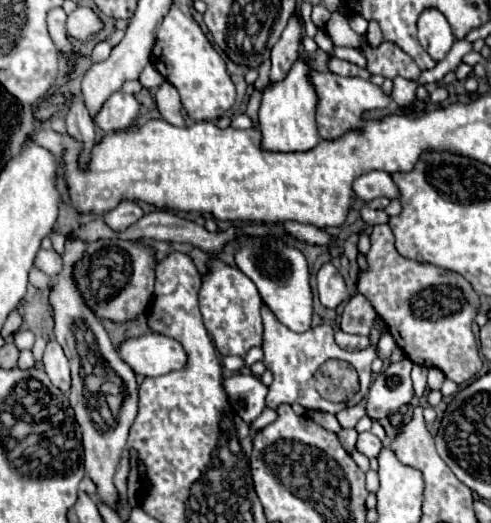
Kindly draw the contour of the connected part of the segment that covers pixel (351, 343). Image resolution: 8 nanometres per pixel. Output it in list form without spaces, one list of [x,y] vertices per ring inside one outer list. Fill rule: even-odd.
[[[337,330],[337,332],[335,332],[335,342],[337,342],[343,350],[349,350],[349,352],[353,352],[353,350],[363,350],[363,348],[367,348],[367,346],[371,344],[367,336],[353,336],[353,334],[345,334],[343,330]]]

